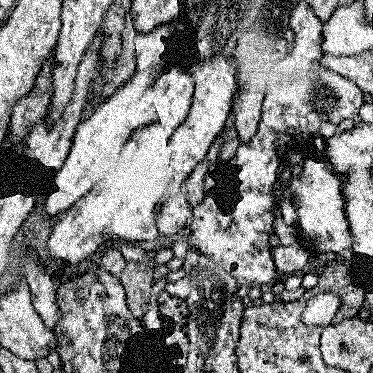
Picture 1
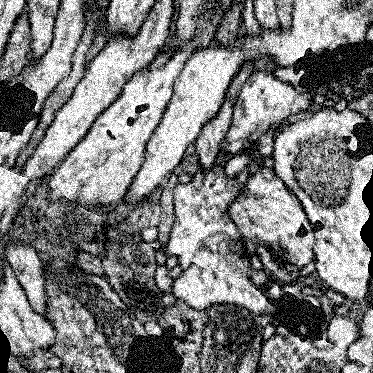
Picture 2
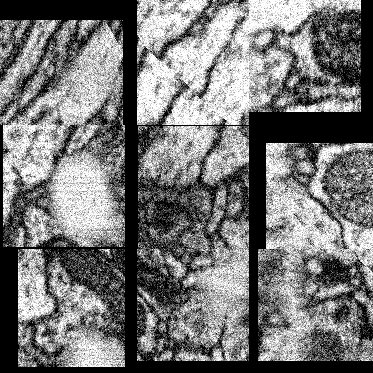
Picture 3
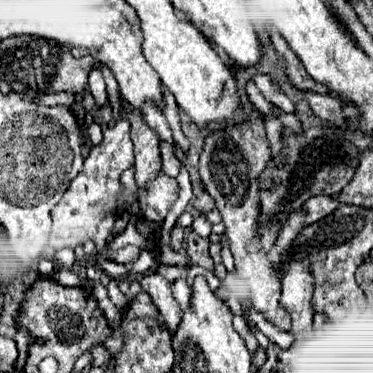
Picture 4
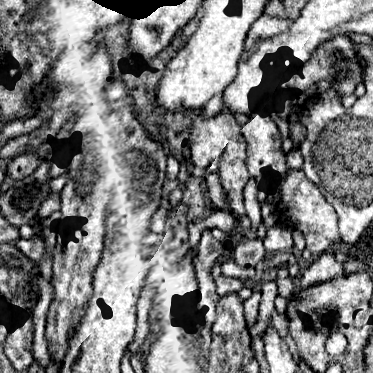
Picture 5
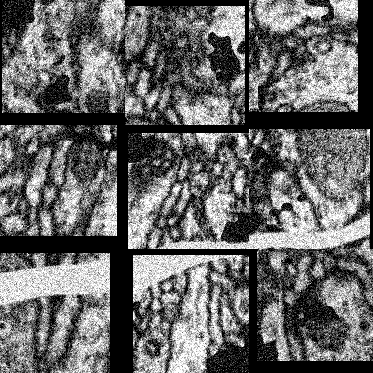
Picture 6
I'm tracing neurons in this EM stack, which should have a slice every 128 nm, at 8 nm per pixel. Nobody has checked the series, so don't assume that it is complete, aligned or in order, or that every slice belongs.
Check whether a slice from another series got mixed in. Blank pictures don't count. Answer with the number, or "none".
none

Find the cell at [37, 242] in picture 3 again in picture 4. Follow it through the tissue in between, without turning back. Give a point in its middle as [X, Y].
[363, 191]

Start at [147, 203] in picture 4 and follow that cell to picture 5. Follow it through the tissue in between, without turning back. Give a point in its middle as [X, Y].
[214, 185]

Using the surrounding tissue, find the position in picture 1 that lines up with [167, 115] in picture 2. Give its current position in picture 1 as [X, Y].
[197, 98]

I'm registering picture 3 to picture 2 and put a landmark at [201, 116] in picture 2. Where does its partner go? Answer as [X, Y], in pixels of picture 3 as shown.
[229, 111]

